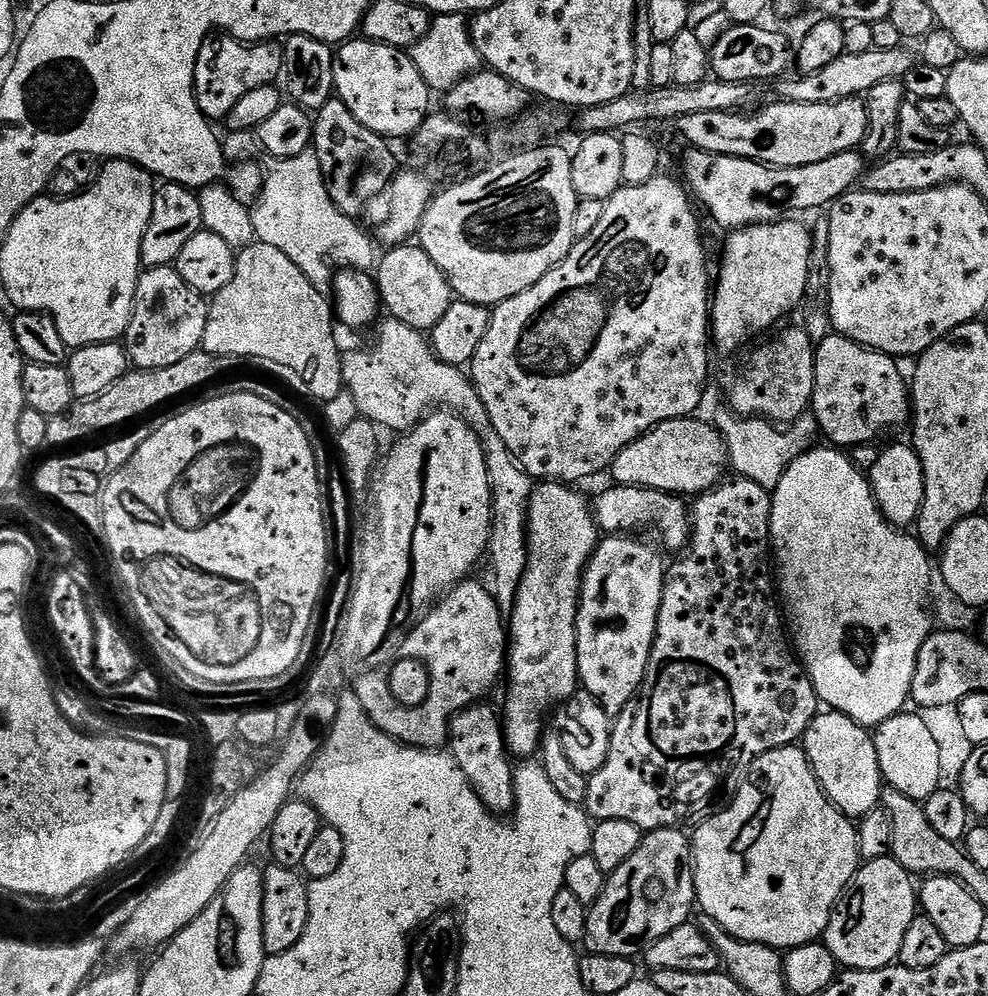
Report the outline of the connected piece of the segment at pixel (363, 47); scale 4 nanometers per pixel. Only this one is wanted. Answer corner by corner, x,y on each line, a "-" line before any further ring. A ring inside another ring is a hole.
353,38
339,45
334,55
334,92
339,100
350,106
350,114
354,114
362,126
382,137
415,137
424,119
430,115
428,103
434,96
422,74
418,74
418,66
414,66
411,55
363,38

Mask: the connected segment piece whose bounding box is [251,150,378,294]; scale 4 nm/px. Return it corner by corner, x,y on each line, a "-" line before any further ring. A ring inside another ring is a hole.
311,150
285,160
265,159
262,167
264,172
264,189
260,191
258,203
251,209
255,239
266,246
274,246
274,250
282,250
306,278
320,292
328,294
333,291
337,272
345,268
357,270
375,269
378,263
377,245
359,228
353,217
342,214
338,206
330,198
326,190
326,182
322,174
322,162
318,162
318,154

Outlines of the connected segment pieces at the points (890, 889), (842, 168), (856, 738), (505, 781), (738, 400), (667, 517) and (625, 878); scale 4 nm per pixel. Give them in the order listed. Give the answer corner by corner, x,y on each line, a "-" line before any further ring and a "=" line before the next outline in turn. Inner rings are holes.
890,854
882,858
874,858
861,863
854,878
848,883
848,889
840,896
836,909
828,923
828,929
822,937
823,943
834,954
837,965
848,970
869,972
879,968
887,968
899,957
902,950
902,938
906,938
906,930
910,930
910,922
918,915
918,888
911,872
907,872
=
691,147
686,152
683,179
688,190
699,207
712,215
713,222
727,230
749,228
751,224
772,224
789,214
812,212
815,208
827,209
839,196
853,191
866,171
865,157
856,150
834,154
814,165
793,168
775,168
758,161
717,156
=
835,710
821,711
804,731
802,747
830,803
849,820
859,821
870,810
881,807
885,783
878,766
873,733
=
477,702
463,708
448,728
448,744
454,762
458,762
462,774
466,774
470,786
486,807
497,814
511,813
516,807
516,777
508,745
504,743
501,713
497,709
495,712
488,702
=
802,326
783,328
781,327
779,331
772,334
777,334
777,336
769,335
767,337
769,340
765,344
757,343
751,349
753,352
733,370
732,377
728,380
726,404
738,417
760,417
777,426
787,426
809,411
814,394
814,378
816,377
816,344
=
611,486
594,500
594,515
597,529
604,534
632,534
635,528
656,524
660,540
670,551
680,554
687,549
692,539
692,517
689,505
679,495
659,492
653,488
625,488
=
660,828
656,832
647,833
641,839
638,850
634,850
634,854
630,854
630,858
626,858
626,862
622,862
622,866
618,866
618,870
614,870
605,879
604,889
599,898
592,903
588,909
588,921
586,922
586,934
582,941
583,947
588,952
594,954
610,954
611,956
627,956
636,958
641,955
654,942
658,942
658,938
666,938
666,934
670,934
670,930
678,930
678,926
689,923
688,916
697,907
696,902
696,883
694,882
694,874
692,873
692,841
687,835
683,836
680,828

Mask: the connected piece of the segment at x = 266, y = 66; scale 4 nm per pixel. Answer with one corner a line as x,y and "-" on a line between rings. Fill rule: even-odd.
213,34
209,36
198,54
196,69
192,71
192,91
200,107
201,117
209,122
223,121
230,114
230,110
234,110
234,105
245,94
250,94
250,90
258,90
258,86
276,84
280,79
283,53
283,47
276,42
241,44
239,40
227,34

